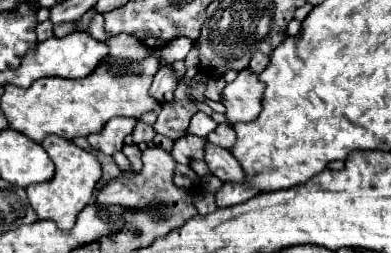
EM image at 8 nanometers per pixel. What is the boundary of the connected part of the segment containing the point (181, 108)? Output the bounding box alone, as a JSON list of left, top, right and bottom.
[155,79,197,141]

